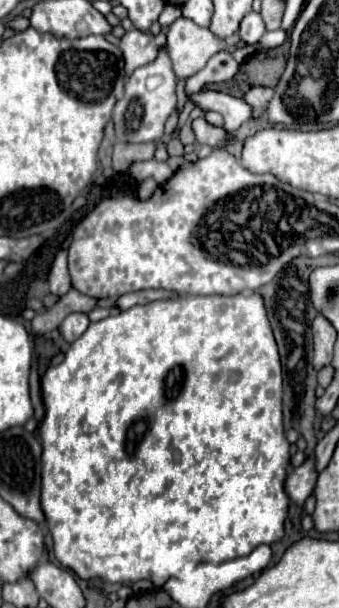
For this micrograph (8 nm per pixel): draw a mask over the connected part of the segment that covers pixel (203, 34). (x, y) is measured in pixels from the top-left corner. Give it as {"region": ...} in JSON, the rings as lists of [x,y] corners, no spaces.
{"region":[[[179,17],[167,33],[167,53],[173,61],[177,79],[189,79],[217,53],[227,49],[225,41],[217,39],[209,29],[197,27],[191,19]]]}

